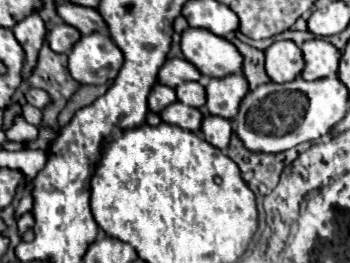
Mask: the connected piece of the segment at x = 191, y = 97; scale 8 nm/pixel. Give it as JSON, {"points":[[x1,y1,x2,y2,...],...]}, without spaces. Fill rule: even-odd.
{"points":[[184,82,176,88,176,94,178,94,178,100,184,104,194,106,194,108,204,108,206,92,200,82]]}

